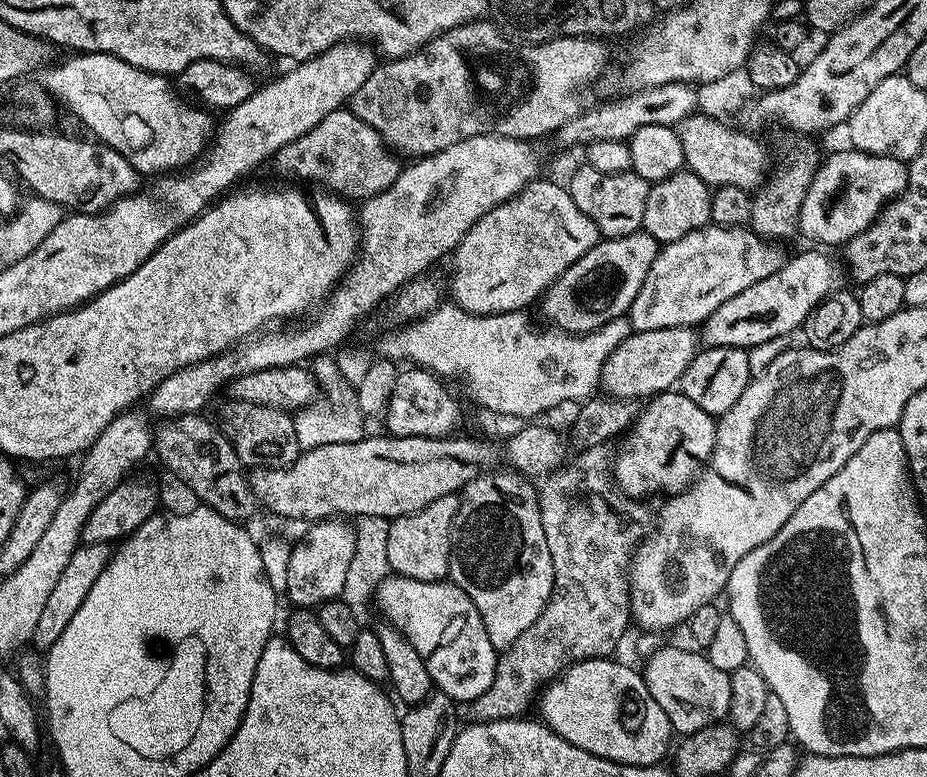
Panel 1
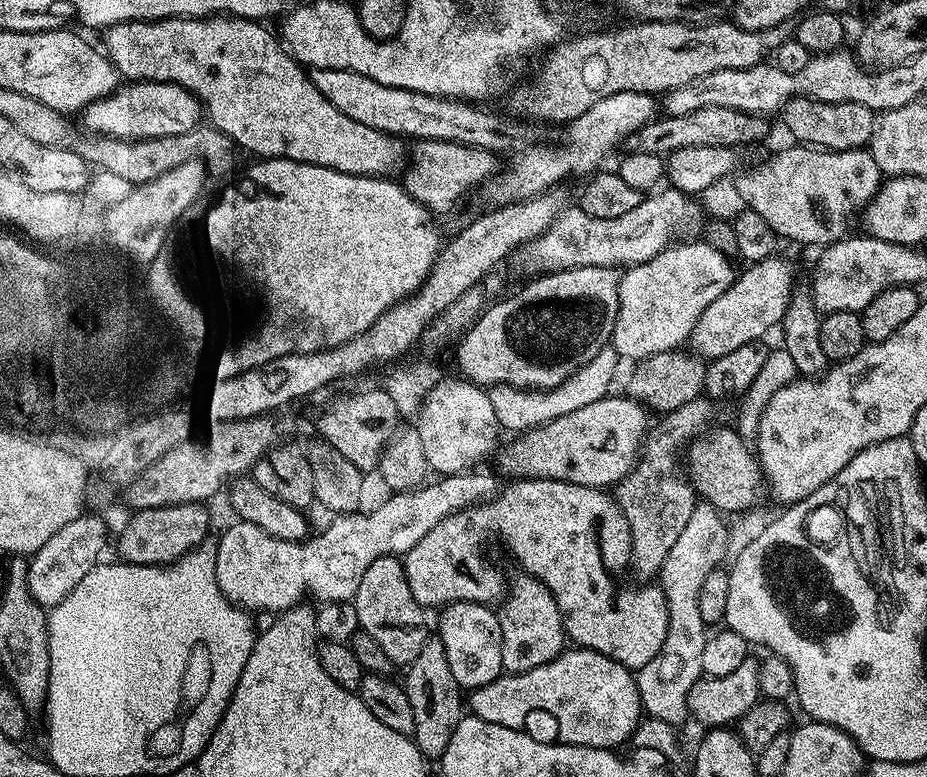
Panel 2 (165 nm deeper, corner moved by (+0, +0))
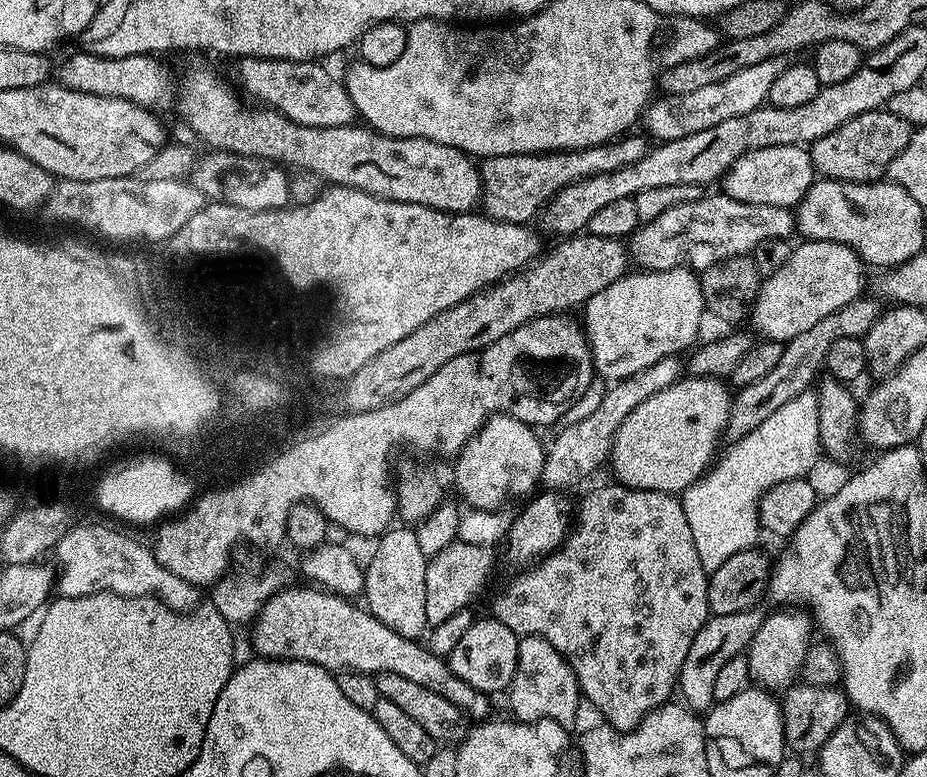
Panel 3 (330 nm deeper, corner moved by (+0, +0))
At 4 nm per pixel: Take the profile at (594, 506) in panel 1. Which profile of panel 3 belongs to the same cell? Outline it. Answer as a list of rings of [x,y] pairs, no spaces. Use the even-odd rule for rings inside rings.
[[[861,298],[850,302],[842,306],[842,310],[834,310],[834,314],[821,318],[811,330],[806,330],[803,334],[798,334],[798,338],[787,341],[784,344],[782,359],[778,362],[778,366],[774,366],[774,370],[768,371],[763,378],[758,378],[758,382],[750,382],[750,386],[739,389],[733,395],[732,409],[728,415],[726,429],[727,439],[733,442],[750,434],[755,427],[761,426],[770,414],[777,412],[786,402],[796,399],[798,394],[811,389],[817,383],[824,368],[826,350],[830,350],[830,346],[838,342],[838,338],[864,337],[870,330],[870,326],[874,326],[874,322],[880,319],[881,301],[876,300]]]

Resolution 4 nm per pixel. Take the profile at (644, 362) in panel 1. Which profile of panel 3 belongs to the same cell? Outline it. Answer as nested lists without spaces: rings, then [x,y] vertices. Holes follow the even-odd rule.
[[[804,240],[790,254],[790,262],[774,274],[763,277],[760,293],[750,309],[751,327],[763,339],[787,342],[811,330],[821,318],[842,310],[850,302],[861,299],[866,265],[860,256],[838,242]]]

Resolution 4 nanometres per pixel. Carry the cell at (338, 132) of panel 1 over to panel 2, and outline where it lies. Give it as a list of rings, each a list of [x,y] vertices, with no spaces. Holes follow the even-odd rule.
[[[418,140],[411,145],[410,163],[402,173],[406,191],[429,212],[448,212],[467,192],[487,185],[498,172],[497,153],[487,152],[469,144],[442,142],[441,140]]]

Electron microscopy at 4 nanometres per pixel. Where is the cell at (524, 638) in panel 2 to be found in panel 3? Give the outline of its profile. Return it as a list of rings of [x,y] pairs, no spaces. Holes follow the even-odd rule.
[[[522,636],[518,646],[518,666],[506,697],[512,703],[511,715],[521,724],[535,725],[536,720],[553,720],[568,728],[576,720],[582,705],[580,684],[566,658],[546,638]]]

